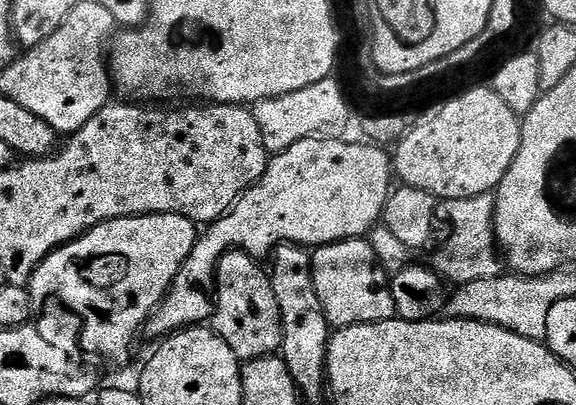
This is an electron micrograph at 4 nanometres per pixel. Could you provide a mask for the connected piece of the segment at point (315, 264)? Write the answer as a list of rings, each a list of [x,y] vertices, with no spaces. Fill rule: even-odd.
[[[367,238],[344,239],[341,243],[325,243],[324,246],[315,248],[312,251],[312,272],[314,289],[318,289],[318,301],[322,301],[322,309],[328,318],[329,328],[353,327],[397,318],[389,268],[381,263]]]

